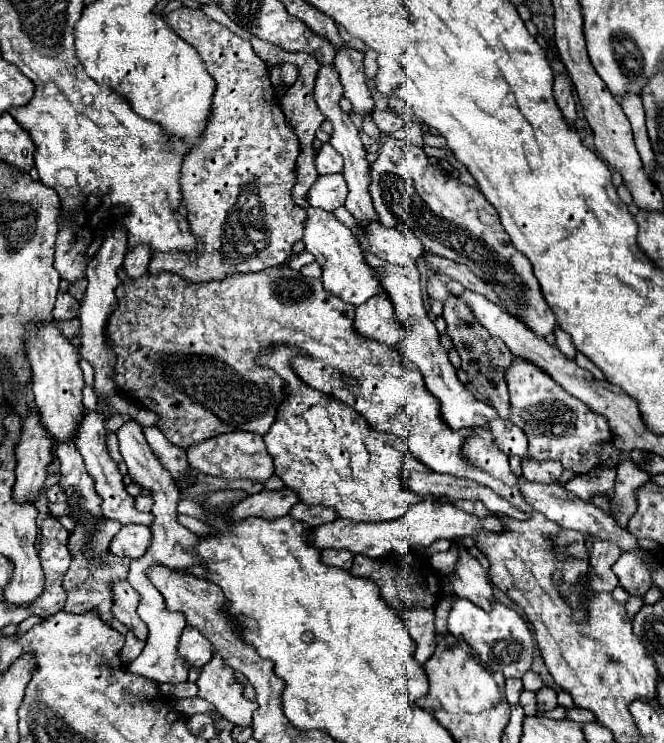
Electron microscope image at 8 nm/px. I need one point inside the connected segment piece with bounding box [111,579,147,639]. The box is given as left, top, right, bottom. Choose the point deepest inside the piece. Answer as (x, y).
(125, 599)

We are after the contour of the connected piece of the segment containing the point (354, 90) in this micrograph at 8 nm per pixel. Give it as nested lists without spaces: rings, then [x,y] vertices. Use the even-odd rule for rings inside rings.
[[[349,45],[345,47],[335,47],[335,59],[333,65],[337,67],[341,75],[341,83],[345,87],[345,97],[353,103],[353,111],[363,113],[363,129],[369,135],[383,135],[377,131],[377,127],[371,123],[371,113],[373,113],[373,97],[365,81],[363,73],[363,51],[357,51]]]

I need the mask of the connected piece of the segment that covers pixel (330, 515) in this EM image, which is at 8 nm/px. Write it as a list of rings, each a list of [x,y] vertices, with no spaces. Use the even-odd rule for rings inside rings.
[[[297,503],[291,511],[291,517],[307,523],[309,527],[319,527],[319,525],[335,521],[339,515],[331,507],[323,507],[323,505],[311,507],[311,505],[305,505],[305,503]]]

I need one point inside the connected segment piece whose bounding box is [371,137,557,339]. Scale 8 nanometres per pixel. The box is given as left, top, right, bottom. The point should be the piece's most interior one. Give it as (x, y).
(452, 220)

